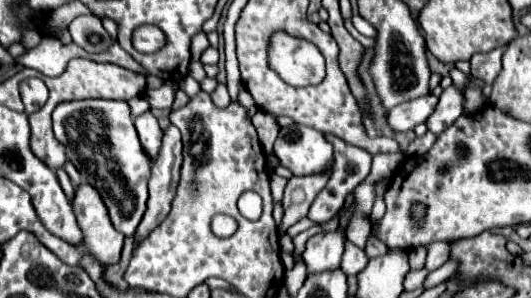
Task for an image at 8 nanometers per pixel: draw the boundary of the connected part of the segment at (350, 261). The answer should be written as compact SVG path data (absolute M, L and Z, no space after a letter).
M347 241L345 253L343 253L343 259L341 259L343 271L347 275L357 275L357 273L361 273L367 267L367 263L369 263L369 257L365 255L365 251Z

